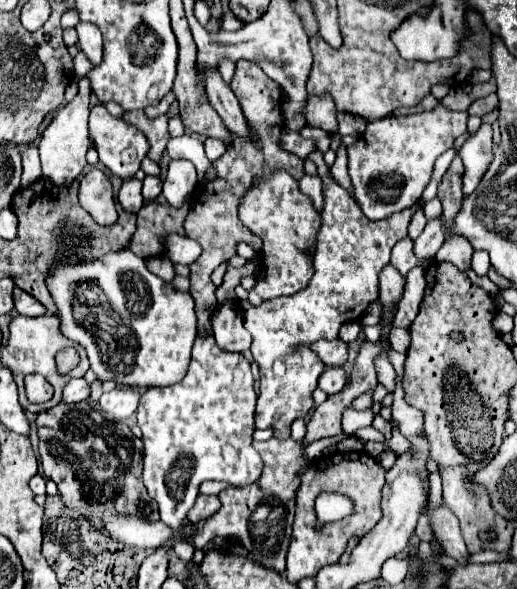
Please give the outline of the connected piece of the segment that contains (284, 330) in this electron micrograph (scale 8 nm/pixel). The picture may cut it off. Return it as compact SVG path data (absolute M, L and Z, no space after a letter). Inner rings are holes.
M312 152L310 160L318 166L318 176L322 178L324 188L324 208L322 208L322 228L318 232L318 248L314 254L314 276L302 292L294 296L282 296L274 300L264 300L260 306L252 306L248 300L240 300L238 308L244 316L244 326L252 334L252 358L260 366L260 392L256 402L256 428L266 430L274 428L276 438L288 438L290 436L290 424L296 418L306 418L310 408L314 406L312 392L318 386L318 376L324 372L324 362L308 348L312 342L318 340L334 340L338 338L338 330L346 322L356 322L366 312L368 304L378 298L378 272L382 270L382 264L390 262L390 252L398 240L402 240L408 234L408 224L414 216L414 212L424 204L420 198L412 208L396 212L382 220L368 220L362 210L358 208L356 200L348 194L346 188L342 188L330 174L330 168L326 166L322 152Z

